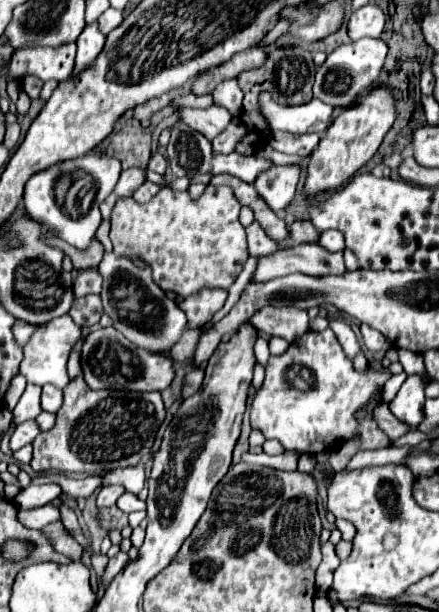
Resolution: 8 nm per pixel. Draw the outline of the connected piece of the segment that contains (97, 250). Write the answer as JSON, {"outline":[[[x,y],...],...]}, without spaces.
{"outline":[[[50,238],[48,244],[50,244],[50,246],[58,246],[60,250],[64,250],[64,254],[72,258],[72,264],[74,264],[76,270],[98,268],[98,264],[100,264],[100,260],[102,260],[102,254],[104,254],[104,246],[102,246],[98,240],[94,240],[88,250],[70,248],[70,244],[66,244],[66,242],[62,242],[62,240],[56,240],[56,238]]]}

